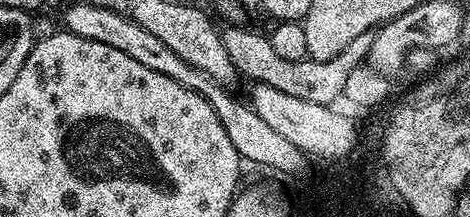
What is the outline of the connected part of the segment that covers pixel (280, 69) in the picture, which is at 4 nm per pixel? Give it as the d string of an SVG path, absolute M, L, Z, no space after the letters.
M226 25L221 28L221 32L224 50L228 52L228 58L243 80L250 79L251 84L272 85L272 89L280 89L280 93L288 93L288 97L301 97L304 101L312 101L312 105L330 105L335 102L334 98L342 95L344 85L348 85L348 77L352 74L352 69L361 67L367 62L370 46L374 40L374 31L360 33L360 37L356 37L356 41L352 41L352 45L348 45L348 49L344 49L344 53L336 53L336 57L332 57L332 61L316 61L309 57L300 61L287 61L272 50L269 34L262 32L261 35L258 31L249 31L246 25Z

